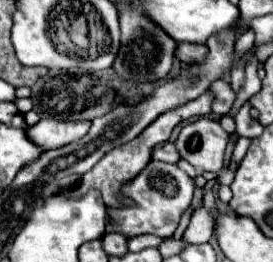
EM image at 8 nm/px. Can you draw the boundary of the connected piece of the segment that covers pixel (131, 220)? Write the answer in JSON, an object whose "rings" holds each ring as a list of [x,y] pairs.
{"rings":[[[147,164],[135,180],[129,180],[121,188],[123,196],[131,198],[133,210],[121,212],[121,208],[107,208],[107,232],[117,232],[127,238],[139,234],[153,234],[159,238],[169,238],[179,226],[183,212],[189,208],[193,198],[193,180],[173,164]]]}

